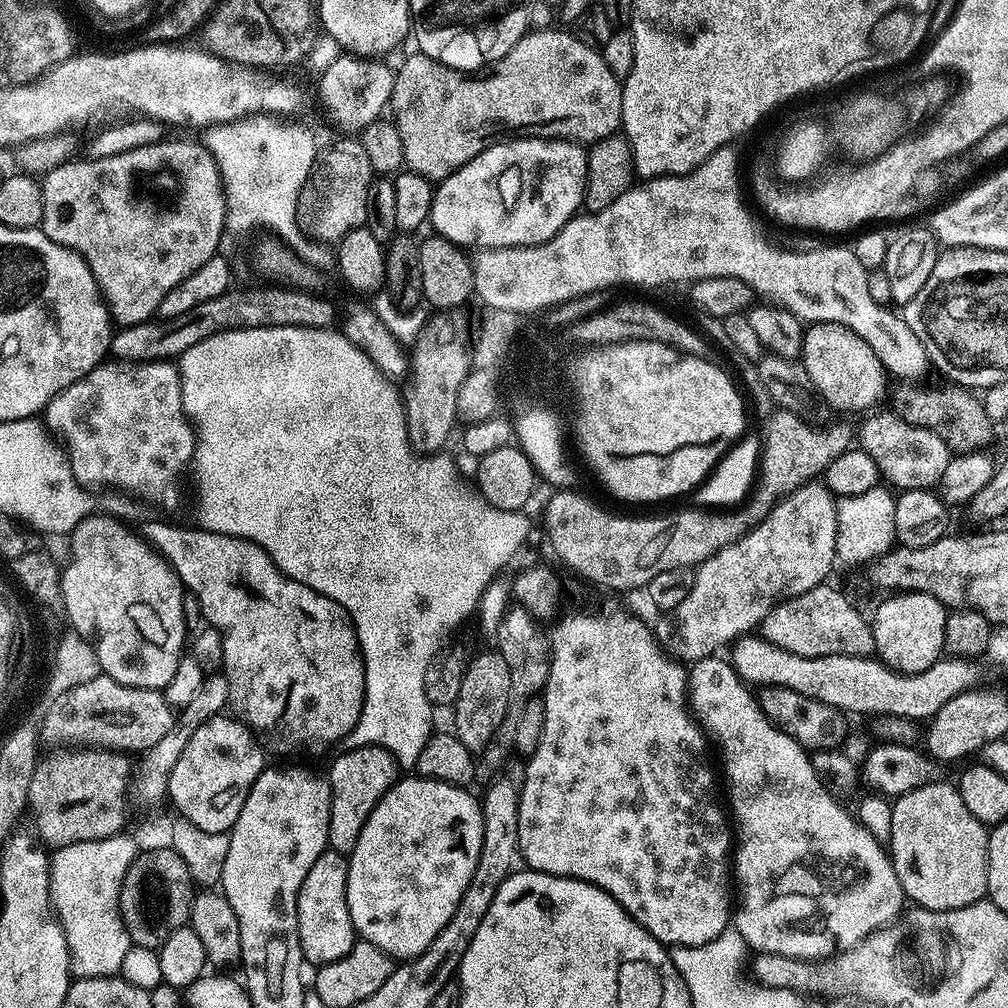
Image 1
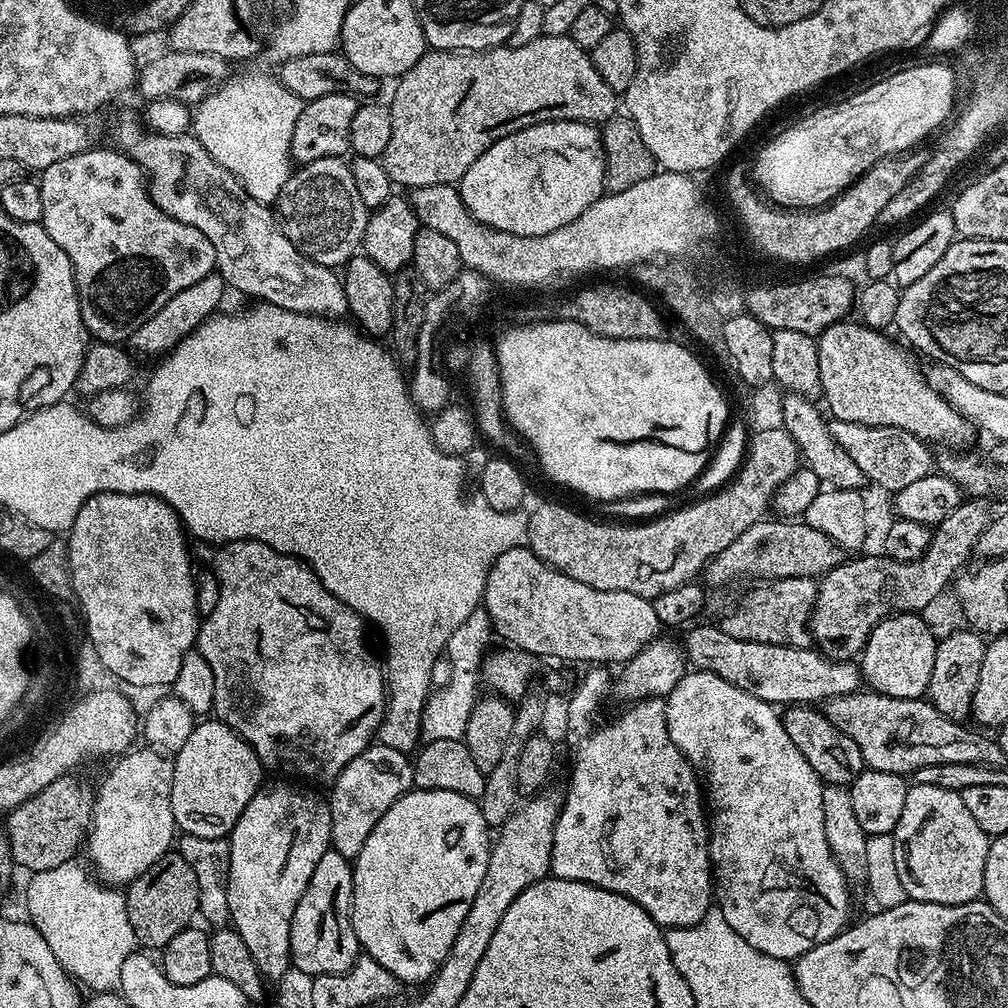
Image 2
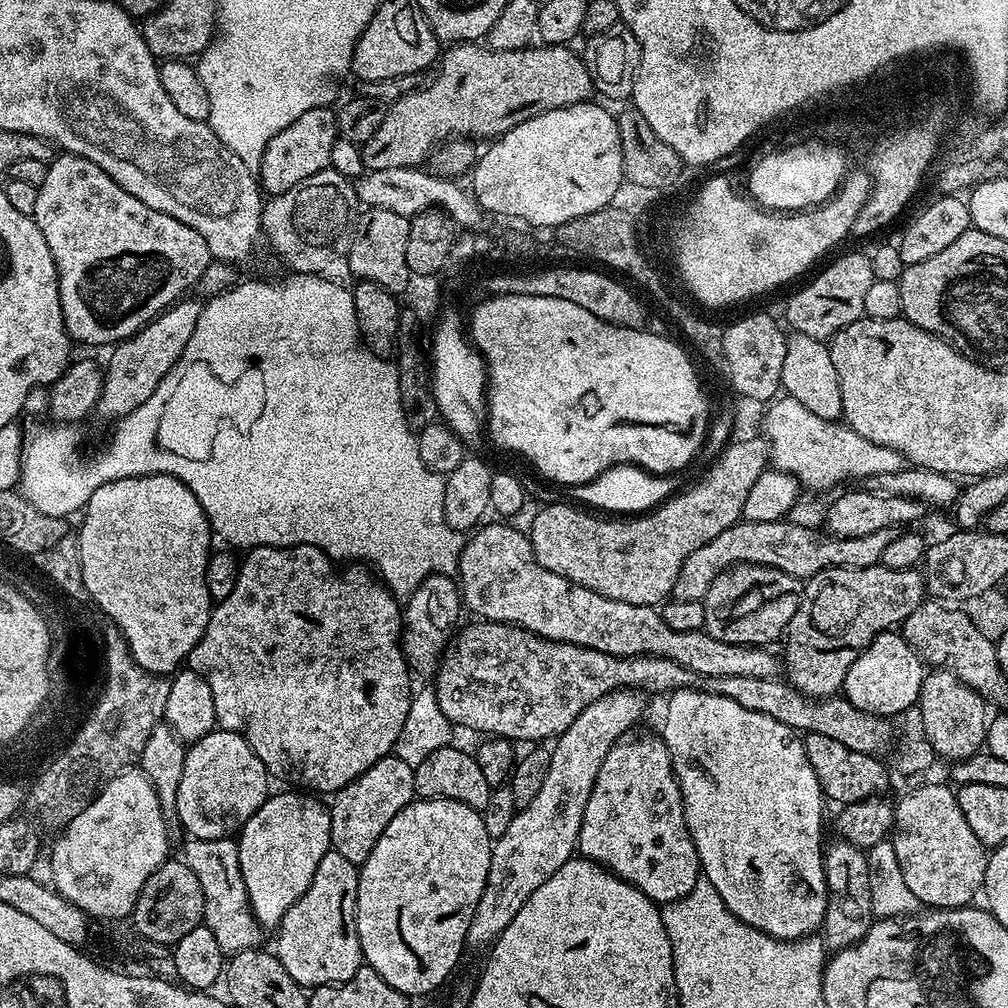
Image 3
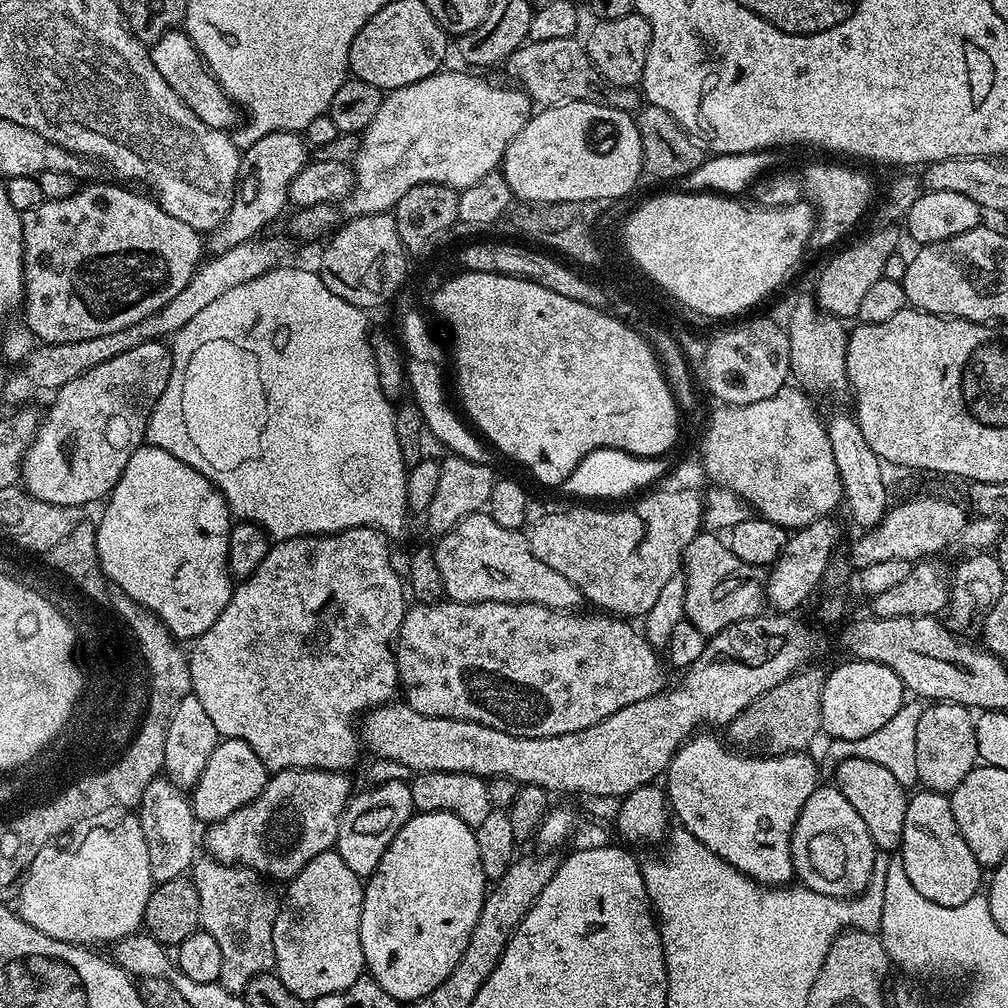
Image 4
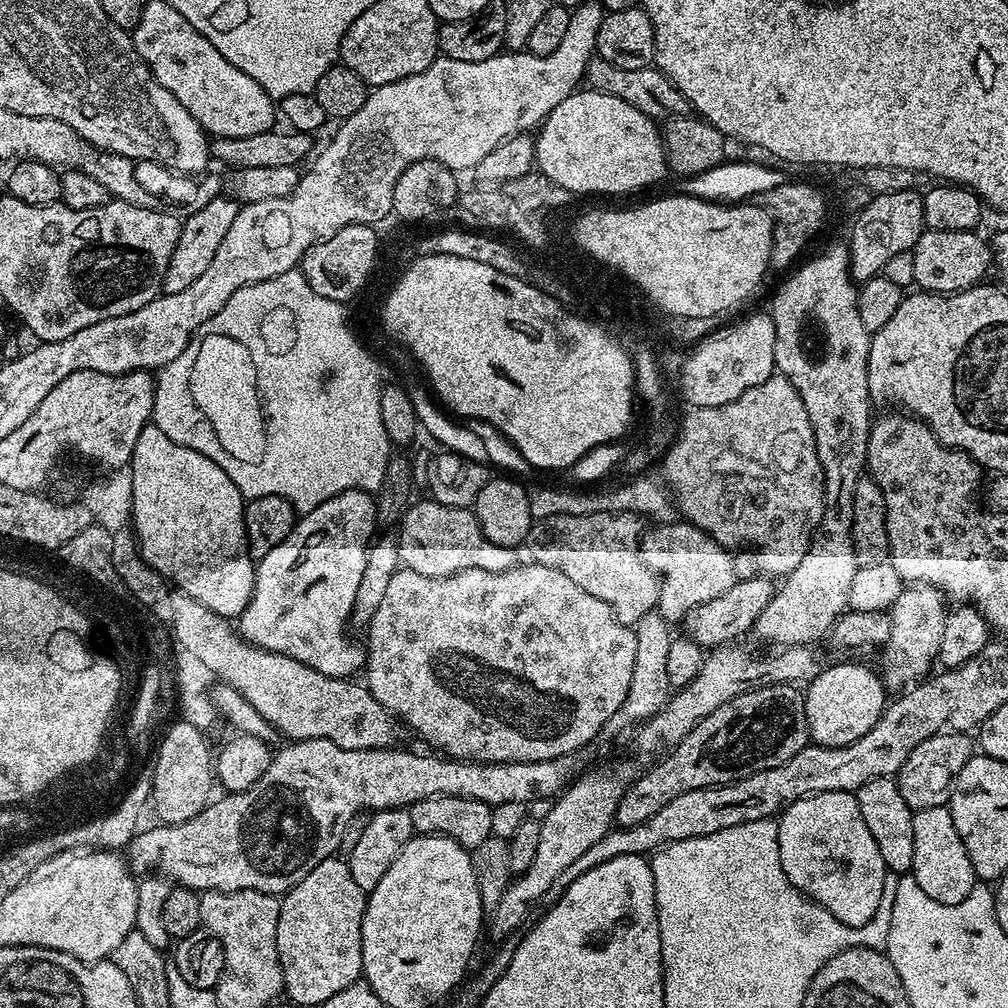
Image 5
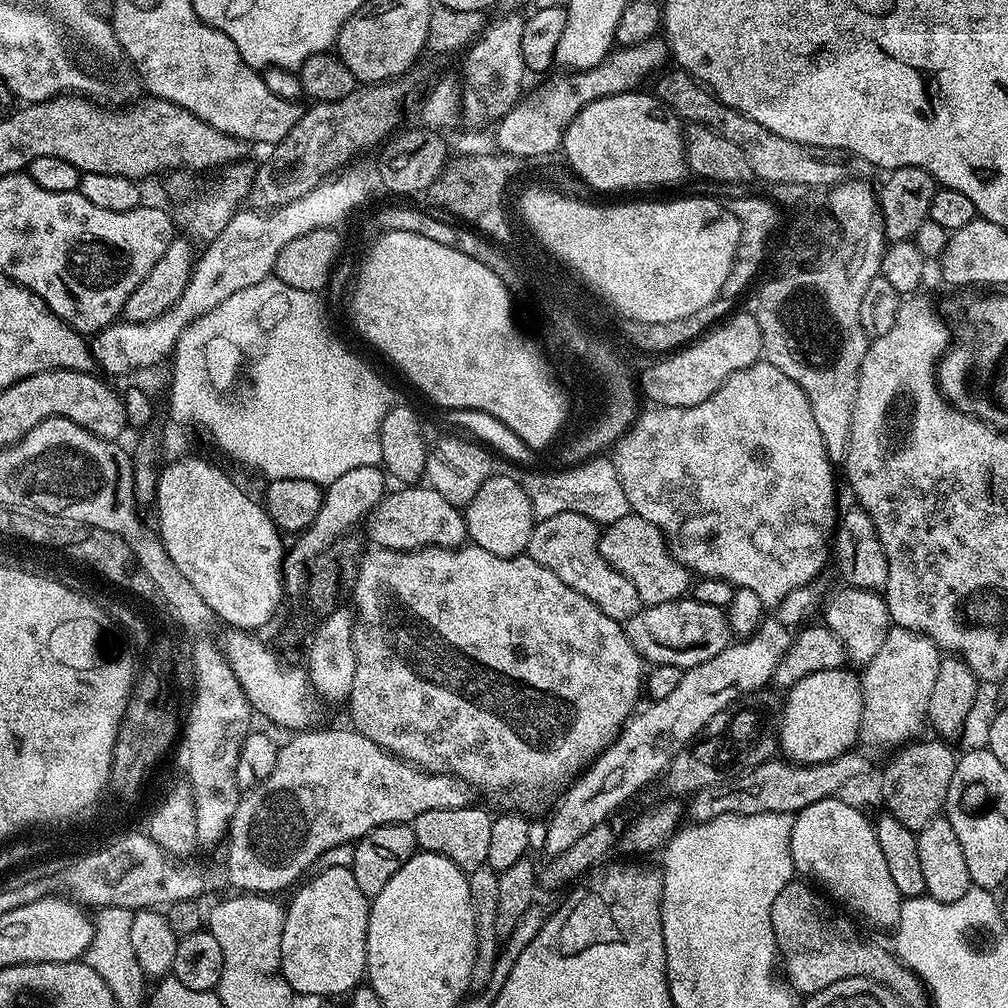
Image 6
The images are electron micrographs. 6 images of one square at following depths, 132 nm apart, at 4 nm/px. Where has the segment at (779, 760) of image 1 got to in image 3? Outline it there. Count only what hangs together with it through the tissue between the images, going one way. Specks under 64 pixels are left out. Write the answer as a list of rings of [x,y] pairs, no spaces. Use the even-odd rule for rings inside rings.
[[[696,686],[679,689],[667,697],[668,709],[664,712],[664,733],[662,739],[672,759],[672,769],[682,794],[686,826],[690,830],[690,838],[696,847],[700,859],[700,871],[703,879],[708,880],[733,914],[744,924],[757,928],[760,932],[774,937],[776,940],[800,940],[811,936],[821,927],[827,910],[828,890],[824,879],[825,845],[820,844],[824,836],[824,804],[826,797],[820,789],[818,778],[814,774],[814,766],[806,758],[804,741],[790,726],[770,718],[766,714],[758,714],[754,710],[746,710],[746,706],[738,706],[725,696],[713,692],[705,692]]]

